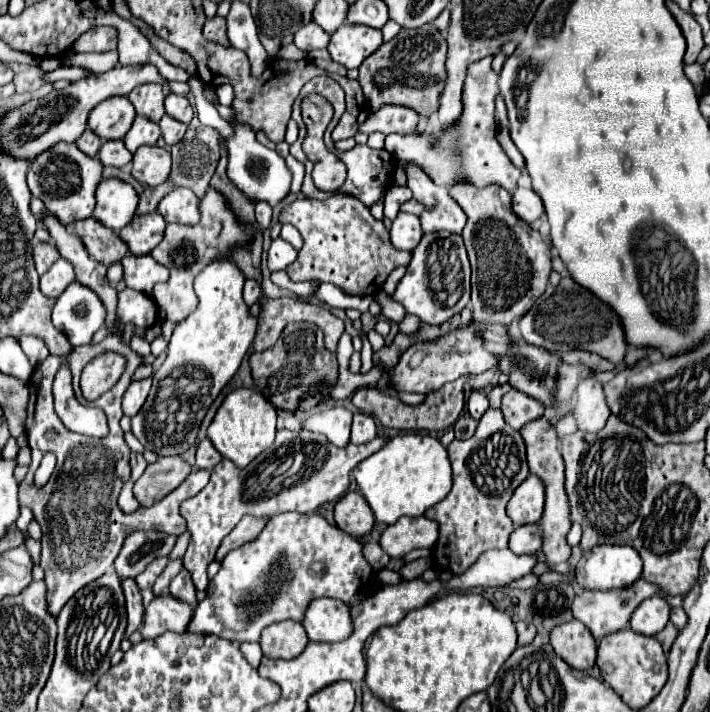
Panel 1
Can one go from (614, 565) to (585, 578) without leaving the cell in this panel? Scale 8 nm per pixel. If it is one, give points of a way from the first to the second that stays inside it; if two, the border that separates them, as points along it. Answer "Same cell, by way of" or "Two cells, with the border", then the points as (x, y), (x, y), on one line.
Same cell, by way of (600, 571)

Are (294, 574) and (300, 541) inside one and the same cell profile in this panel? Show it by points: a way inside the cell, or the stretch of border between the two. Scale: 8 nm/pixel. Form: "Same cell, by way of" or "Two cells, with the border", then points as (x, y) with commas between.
Same cell, by way of (296, 558)

